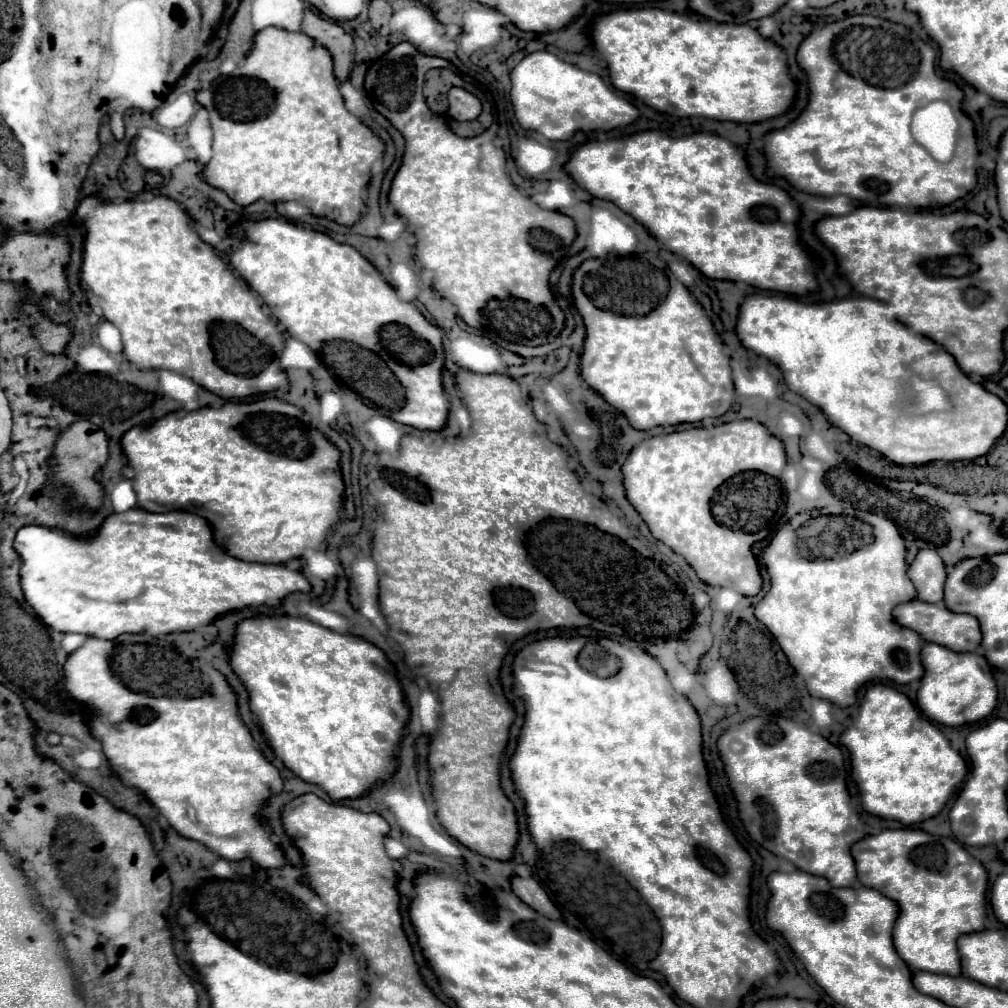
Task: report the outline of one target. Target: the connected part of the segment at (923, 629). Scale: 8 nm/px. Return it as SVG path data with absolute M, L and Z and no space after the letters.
M912 599L908 603L896 605L892 615L894 615L896 623L916 631L926 643L936 643L936 645L948 647L950 651L956 651L956 653L966 653L966 651L978 651L980 649L982 635L980 635L978 619L974 619L972 615L952 613L942 603L924 603L920 599Z

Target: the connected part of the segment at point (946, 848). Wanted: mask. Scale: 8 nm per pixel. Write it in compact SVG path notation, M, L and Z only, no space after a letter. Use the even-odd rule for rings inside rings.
M886 829L878 835L866 835L864 839L852 843L850 853L856 865L856 879L868 885L888 899L896 901L898 917L892 929L894 949L900 959L920 971L960 975L960 955L956 949L956 939L964 933L974 933L984 929L984 903L986 903L986 871L970 857L960 843L948 837L934 837L920 829Z

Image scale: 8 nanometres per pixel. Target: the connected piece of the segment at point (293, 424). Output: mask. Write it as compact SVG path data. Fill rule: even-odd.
M260 399L260 401L254 401L254 403L226 403L218 409L198 407L194 411L186 411L182 415L178 415L174 411L174 413L166 413L164 417L160 417L160 419L148 423L148 425L132 427L130 431L126 431L122 435L120 443L122 443L122 451L124 451L128 467L134 469L132 487L134 487L140 509L154 511L154 513L176 511L176 509L196 513L210 523L212 533L214 533L214 543L224 553L240 557L244 561L282 563L282 561L288 561L288 559L296 559L296 557L302 555L304 549L324 547L326 531L330 531L338 523L336 499L338 499L338 495L342 495L342 475L340 475L340 469L338 469L338 457L340 455L338 455L336 447L324 435L320 435L320 431L310 427L304 411L290 405L290 403L284 403L284 401L278 401L278 399Z

